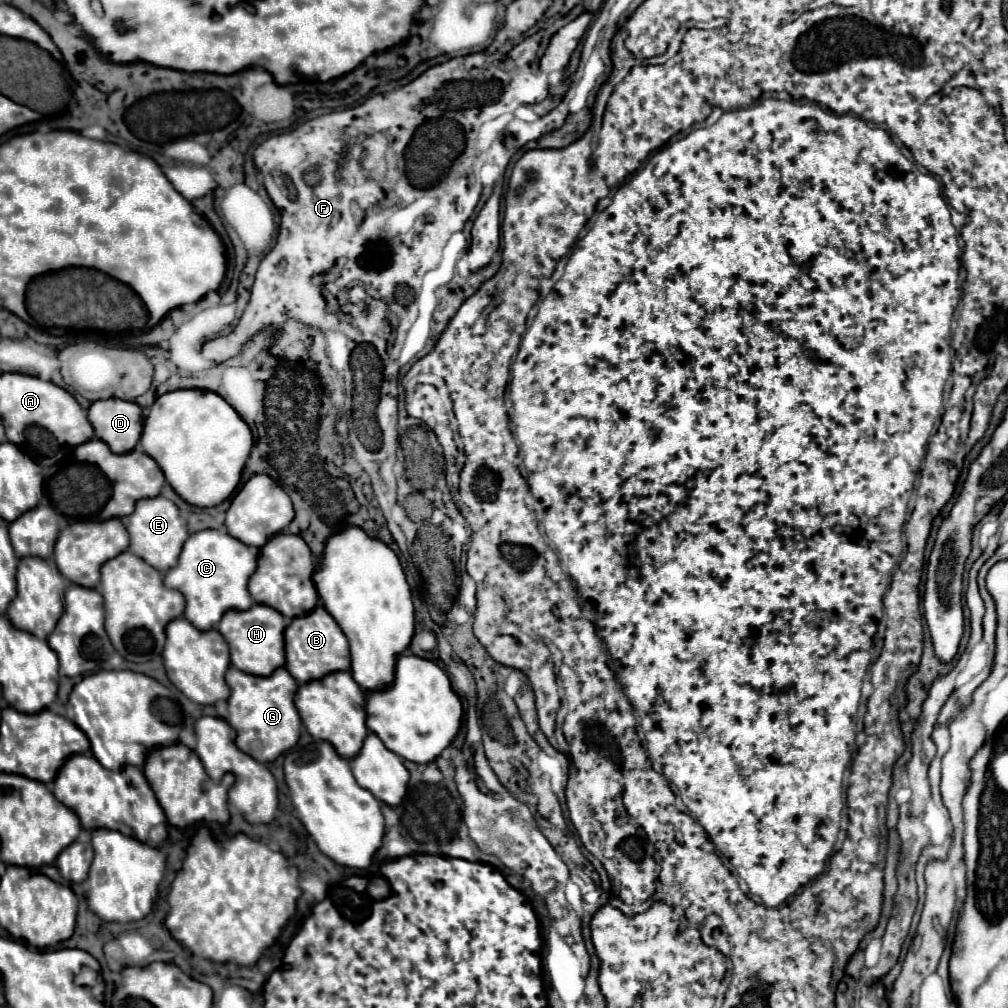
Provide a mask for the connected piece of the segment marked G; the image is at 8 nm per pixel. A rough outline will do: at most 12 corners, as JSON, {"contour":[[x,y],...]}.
{"contour":[[231,666],[227,722],[261,764],[299,742],[299,684],[285,668]]}

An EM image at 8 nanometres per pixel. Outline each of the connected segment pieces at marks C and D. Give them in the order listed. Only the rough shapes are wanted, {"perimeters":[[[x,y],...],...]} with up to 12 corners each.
{"perimeters":[[[223,530],[195,532],[165,586],[185,618],[211,630],[253,606],[257,548]],[[119,398],[89,408],[95,436],[127,454],[143,432],[141,406]]]}

